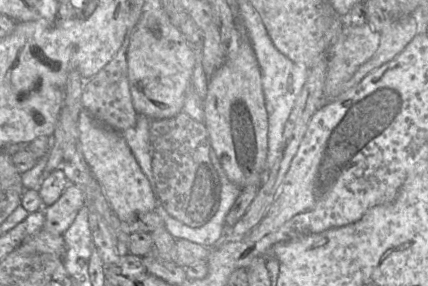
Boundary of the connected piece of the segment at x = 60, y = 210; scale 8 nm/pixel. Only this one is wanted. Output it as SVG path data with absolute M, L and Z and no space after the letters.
M69 183L56 202L41 208L44 214L42 229L62 235L71 226L78 211L84 205L83 190L78 185Z

